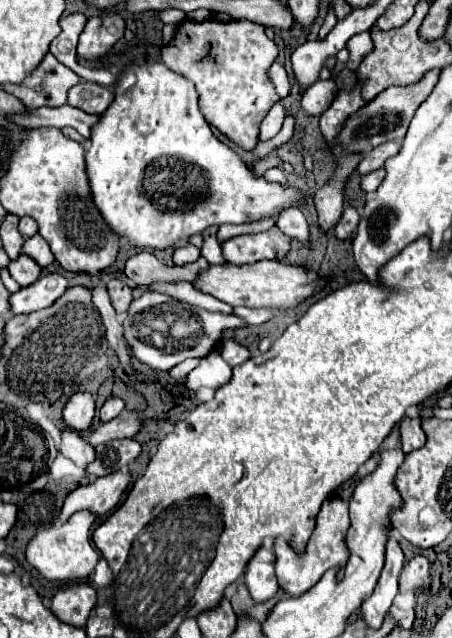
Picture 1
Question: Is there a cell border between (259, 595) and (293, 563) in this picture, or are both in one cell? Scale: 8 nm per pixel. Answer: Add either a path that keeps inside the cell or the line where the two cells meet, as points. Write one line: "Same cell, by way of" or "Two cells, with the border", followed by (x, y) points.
Two cells, with the border (272, 546), (272, 549), (275, 552), (275, 571), (279, 588)

